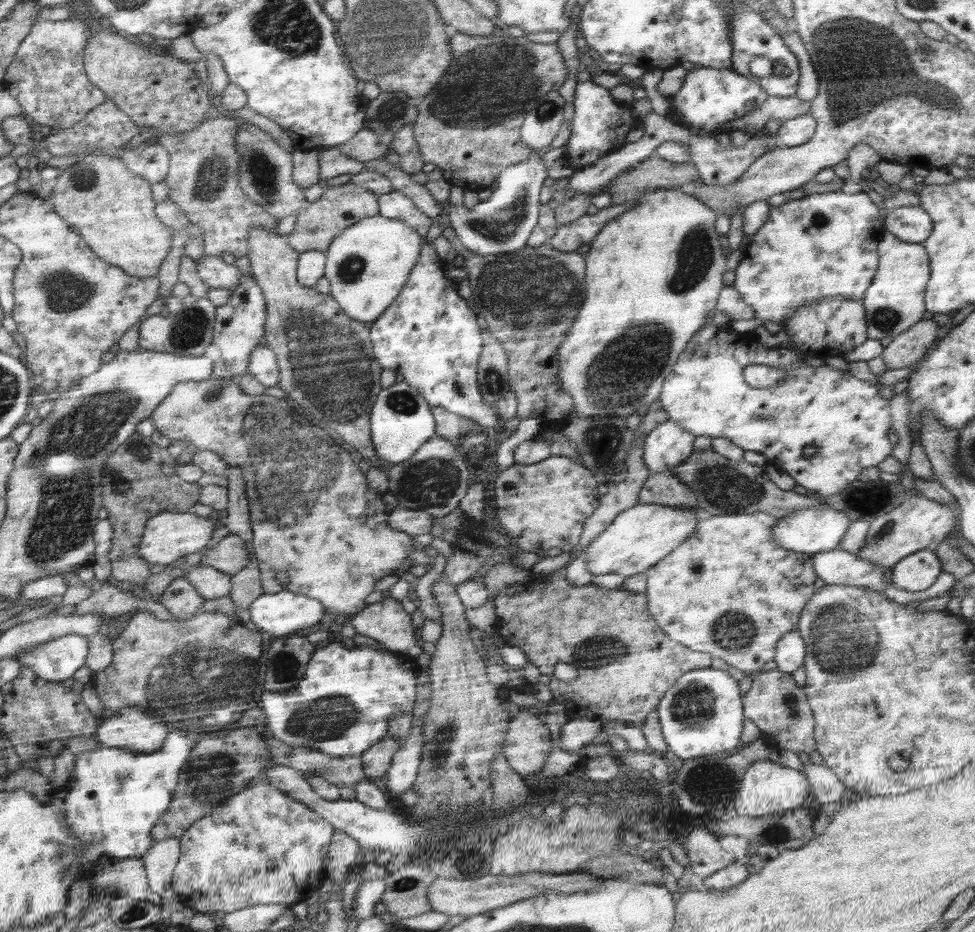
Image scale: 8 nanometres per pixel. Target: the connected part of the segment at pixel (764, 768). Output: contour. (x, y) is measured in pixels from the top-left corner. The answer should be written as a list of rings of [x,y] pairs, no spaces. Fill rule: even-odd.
[[[771,760],[758,761],[747,767],[734,801],[734,808],[738,815],[751,817],[783,813],[806,805],[809,792],[809,782],[802,771]]]

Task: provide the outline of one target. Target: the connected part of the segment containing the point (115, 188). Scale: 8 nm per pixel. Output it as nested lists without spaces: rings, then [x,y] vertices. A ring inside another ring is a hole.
[[[87,154],[76,159],[75,164],[64,169],[53,182],[55,186],[49,200],[56,210],[60,210],[60,214],[64,214],[64,218],[68,218],[68,222],[72,222],[72,226],[80,230],[84,238],[88,238],[88,246],[92,244],[92,250],[96,250],[100,258],[108,258],[109,263],[139,278],[157,277],[160,274],[160,266],[164,266],[164,262],[168,262],[168,254],[172,254],[172,228],[156,216],[155,186],[133,173],[123,158]]]

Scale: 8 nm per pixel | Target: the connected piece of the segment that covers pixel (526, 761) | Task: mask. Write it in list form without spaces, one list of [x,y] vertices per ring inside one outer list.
[[[522,708],[509,725],[503,753],[511,767],[521,776],[533,776],[543,770],[551,756],[552,739],[538,713]]]

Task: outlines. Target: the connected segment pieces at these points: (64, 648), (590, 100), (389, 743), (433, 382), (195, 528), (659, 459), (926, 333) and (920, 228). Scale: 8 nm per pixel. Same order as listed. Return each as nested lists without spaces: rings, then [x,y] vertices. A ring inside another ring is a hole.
[[[67,635],[35,648],[27,648],[13,658],[19,660],[22,670],[30,668],[41,679],[56,682],[76,674],[76,670],[84,666],[88,651],[88,637]]]
[[[591,80],[578,83],[575,89],[574,115],[571,120],[571,135],[567,143],[567,154],[563,157],[575,171],[580,171],[590,164],[600,161],[602,156],[610,150],[608,144],[608,130],[616,122],[616,118],[622,114],[620,106],[610,94],[610,88],[604,88],[594,84]]]
[[[390,732],[361,754],[365,779],[380,783],[385,772],[391,768],[396,752],[399,752],[401,742],[397,741]]]
[[[424,244],[407,284],[392,304],[392,310],[388,310],[388,314],[382,314],[378,320],[371,323],[371,339],[375,343],[376,360],[380,362],[380,366],[395,370],[396,374],[404,376],[404,382],[416,387],[432,407],[444,408],[448,412],[471,419],[478,426],[500,432],[502,422],[498,418],[497,409],[484,402],[482,394],[479,394],[477,364],[483,344],[480,326],[476,322],[477,316],[467,304],[467,300],[458,296],[454,280],[448,280],[444,276],[442,266],[444,264],[436,256],[432,244]]]
[[[162,512],[150,518],[144,536],[139,542],[139,556],[153,566],[157,564],[173,564],[175,560],[185,557],[187,554],[194,552],[203,552],[204,547],[212,538],[214,531],[220,526],[220,518],[200,517],[186,512]]]
[[[672,420],[648,433],[642,453],[643,462],[650,474],[671,470],[687,461],[695,452],[695,437]]]
[[[931,318],[912,325],[906,333],[899,334],[894,340],[886,341],[883,352],[879,354],[884,359],[886,370],[896,370],[914,364],[934,342],[939,330],[939,324]]]
[[[902,206],[888,211],[885,217],[888,232],[904,242],[922,244],[933,229],[931,216],[920,206]]]

